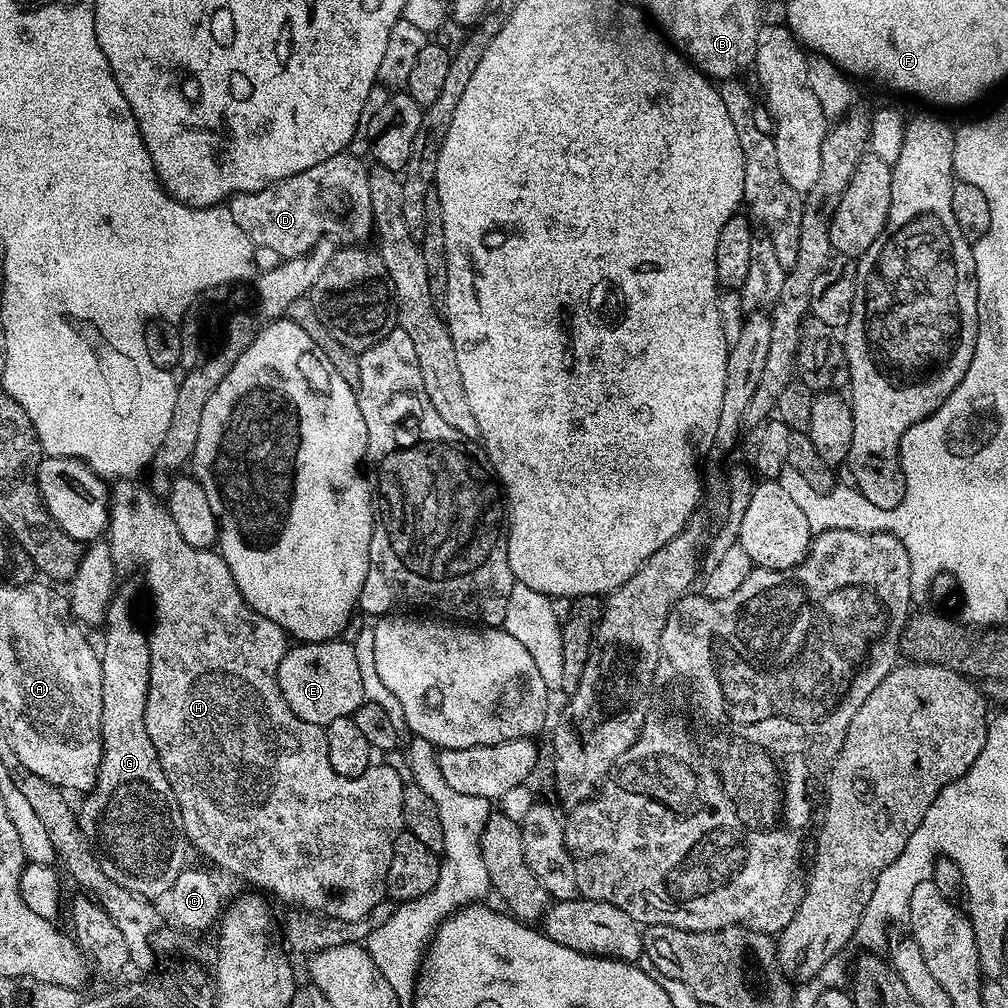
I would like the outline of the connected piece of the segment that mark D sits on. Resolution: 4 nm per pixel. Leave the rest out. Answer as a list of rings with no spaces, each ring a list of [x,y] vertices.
[[[341,154],[334,158],[326,158],[326,162],[318,162],[318,166],[310,166],[310,170],[302,170],[302,174],[294,174],[290,178],[282,178],[278,182],[274,182],[270,186],[266,186],[262,190],[257,192],[243,192],[237,196],[231,197],[227,201],[226,207],[230,210],[230,214],[234,218],[234,222],[238,222],[238,226],[242,228],[244,233],[250,237],[253,245],[257,249],[265,248],[268,252],[273,252],[274,255],[280,256],[276,258],[287,258],[289,256],[304,256],[306,253],[314,247],[317,240],[321,239],[325,234],[332,234],[336,227],[340,224],[340,219],[348,212],[348,236],[349,241],[352,242],[364,242],[367,236],[373,235],[374,229],[372,227],[372,207],[370,206],[370,186],[368,185],[368,168],[366,167],[363,159],[356,159],[349,154]]]

